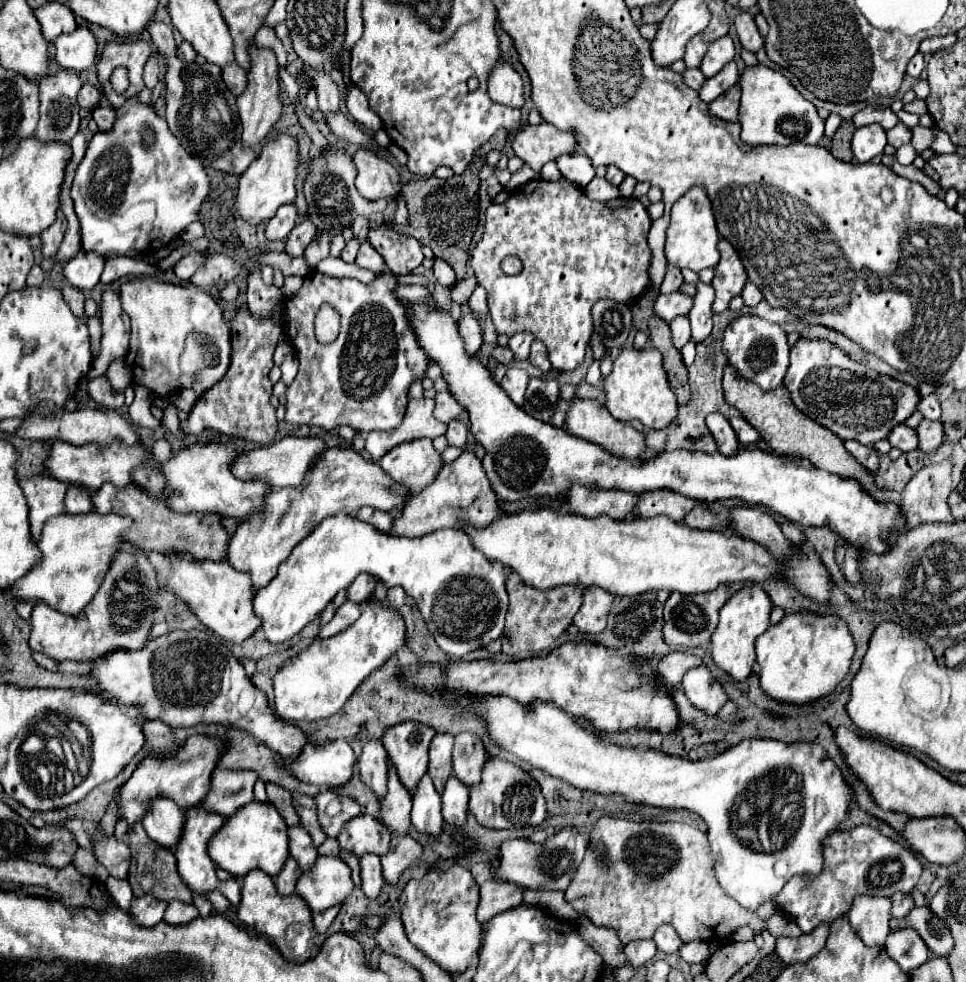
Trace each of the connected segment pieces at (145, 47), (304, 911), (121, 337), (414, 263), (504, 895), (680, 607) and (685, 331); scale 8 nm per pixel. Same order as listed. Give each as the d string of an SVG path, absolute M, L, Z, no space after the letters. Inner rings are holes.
M136 38L136 40L108 40L104 44L100 60L96 62L96 70L98 70L98 80L104 88L104 96L110 100L112 108L120 108L122 102L136 96L144 88L142 72L144 72L144 64L146 64L150 54L152 54L152 48L142 38ZM118 66L124 66L128 70L128 78L130 78L130 86L122 94L118 94L108 82L110 74Z
M252 870L242 878L242 902L238 906L238 918L250 932L260 934L276 944L276 948L288 962L304 962L316 954L316 950L310 948L315 933L308 904L298 894L278 894L272 876L260 870Z
M106 290L100 304L102 320L102 346L98 356L92 358L92 370L88 378L104 376L108 366L124 358L128 352L128 318L120 306L120 296L114 290Z
M388 224L372 228L368 242L382 254L386 266L394 274L410 274L424 260L420 242L416 242L416 238L392 230L392 226Z
M488 880L480 886L480 902L476 908L476 918L480 924L486 924L492 916L520 906L522 902L522 888L502 880Z
M718 586L712 592L706 594L680 594L672 592L670 598L664 604L664 626L662 634L666 644L674 648L702 648L710 644L710 636L718 624L718 610L724 606L728 600L728 590L726 586Z
M678 316L676 320L670 322L670 328L672 328L674 346L680 350L690 340L690 320L688 320L688 316Z

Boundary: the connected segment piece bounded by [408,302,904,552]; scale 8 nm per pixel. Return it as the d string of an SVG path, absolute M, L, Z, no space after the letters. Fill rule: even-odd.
M410 302L410 314L408 322L418 338L420 348L426 352L428 360L438 364L442 370L442 378L448 384L450 394L466 408L470 416L470 430L476 438L476 442L486 450L482 464L488 474L488 480L500 500L524 500L524 498L536 498L536 496L562 496L572 482L574 484L598 484L600 488L620 488L628 492L648 492L658 488L672 488L674 492L684 492L684 496L696 496L696 500L726 500L726 498L738 498L746 504L758 504L772 508L780 516L784 516L790 522L796 522L804 528L808 526L828 526L832 532L846 540L852 546L862 546L872 552L884 552L888 548L888 536L898 530L902 520L900 508L894 504L880 504L872 496L864 494L860 484L854 480L840 478L836 474L818 470L810 464L810 460L794 458L794 456L778 456L774 452L766 452L760 448L748 448L732 456L724 456L720 452L704 454L704 452L660 452L654 460L624 460L618 456L612 456L610 452L602 450L598 444L592 444L588 440L582 440L578 436L568 434L564 428L556 428L552 424L534 420L528 416L522 408L516 408L512 400L508 400L508 394L496 384L492 378L492 372L476 358L470 356L464 348L464 340L458 332L458 322L452 318L448 310L436 308L428 302Z

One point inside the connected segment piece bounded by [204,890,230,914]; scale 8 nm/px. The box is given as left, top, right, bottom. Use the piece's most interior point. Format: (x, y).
(220, 903)

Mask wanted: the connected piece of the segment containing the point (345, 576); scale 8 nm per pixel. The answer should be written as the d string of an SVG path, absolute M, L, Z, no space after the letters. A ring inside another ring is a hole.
M344 514L322 520L322 524L292 550L290 558L280 564L276 578L266 588L258 590L254 598L254 612L262 618L260 630L270 642L290 640L326 608L326 604L338 594L338 590L348 588L352 580L362 572L376 576L388 588L402 586L418 604L422 618L430 634L436 638L438 646L452 658L464 658L468 652L478 650L488 642L500 638L504 630L504 616L508 610L506 570L502 564L490 562L480 550L476 550L468 534L460 532L458 528L444 528L418 538L390 536L384 532L376 532L370 524L364 524L354 516Z

